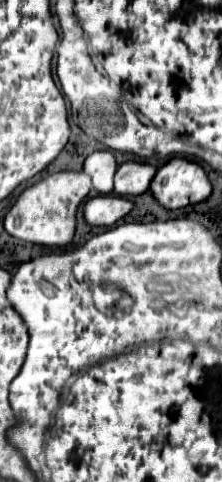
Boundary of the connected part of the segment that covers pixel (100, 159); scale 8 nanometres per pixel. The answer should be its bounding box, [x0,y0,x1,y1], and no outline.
[83,150,117,194]

